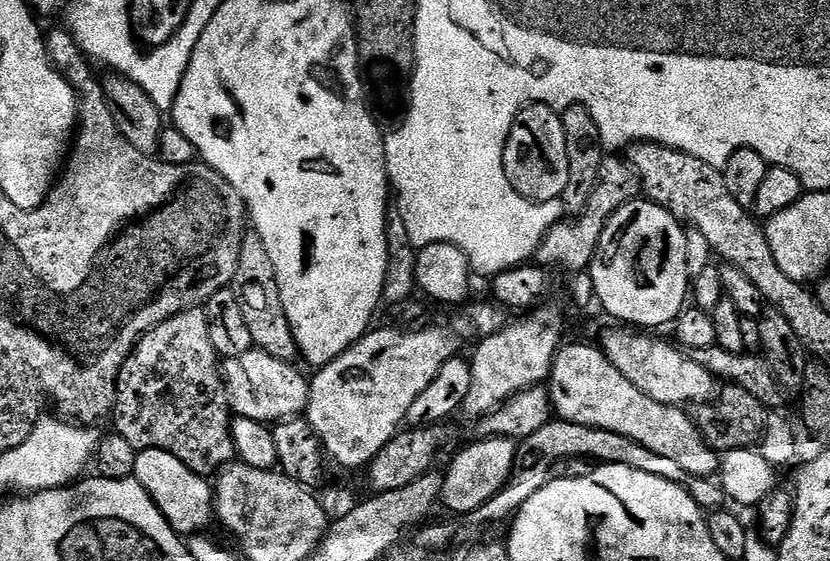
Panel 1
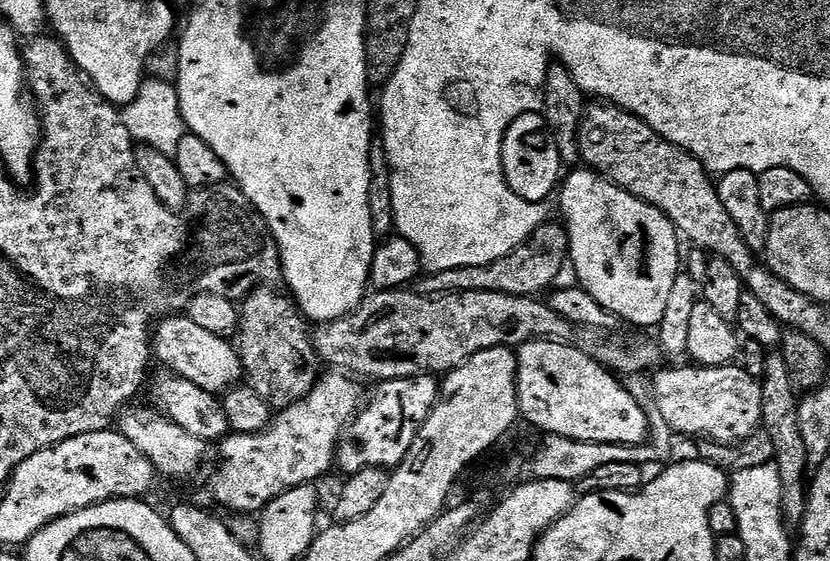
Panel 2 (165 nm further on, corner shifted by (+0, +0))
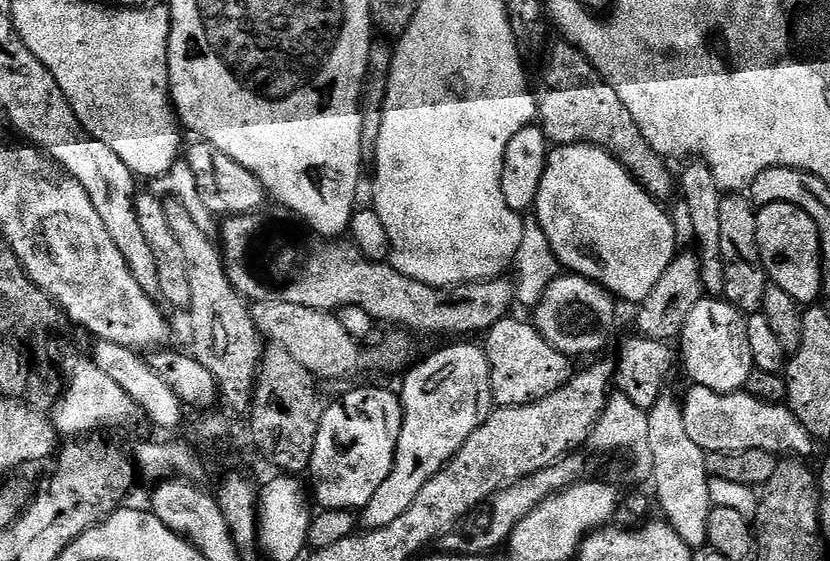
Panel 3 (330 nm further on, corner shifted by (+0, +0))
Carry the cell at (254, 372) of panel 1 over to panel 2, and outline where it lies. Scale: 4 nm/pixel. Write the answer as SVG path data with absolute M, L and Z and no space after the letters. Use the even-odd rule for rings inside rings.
M173 314L161 319L154 332L155 359L160 359L168 367L165 369L213 394L228 392L237 387L246 376L239 351L228 344L231 343L225 337L210 334L210 330L202 330L187 314Z

